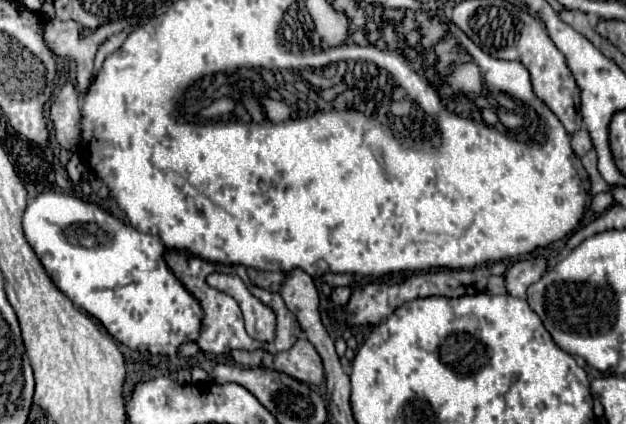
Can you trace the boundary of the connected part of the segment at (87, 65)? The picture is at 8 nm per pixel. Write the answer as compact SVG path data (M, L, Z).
M138 16L126 20L124 24L118 24L118 21L110 21L100 26L96 32L92 32L92 34L88 34L88 36L82 36L78 22L74 22L74 20L56 20L56 18L54 18L54 20L50 20L50 22L46 24L44 40L46 40L48 48L50 48L54 54L64 56L64 58L72 58L72 60L78 64L78 92L80 92L82 98L84 98L84 94L88 92L88 88L90 88L90 84L92 84L92 80L94 80L94 76L96 76L96 72L94 72L94 56L96 56L96 52L98 52L98 46L104 44L104 40L108 40L110 36L122 32L126 26L134 26L134 24L138 24L138 22L140 22Z

